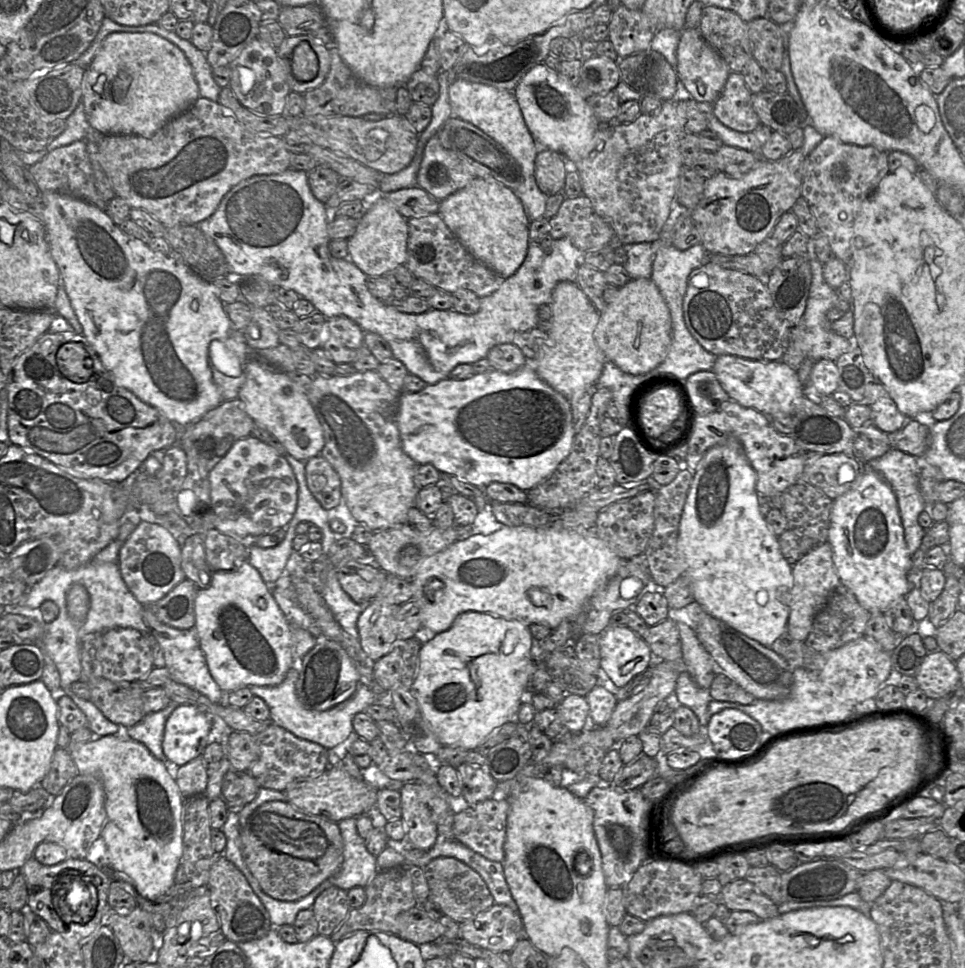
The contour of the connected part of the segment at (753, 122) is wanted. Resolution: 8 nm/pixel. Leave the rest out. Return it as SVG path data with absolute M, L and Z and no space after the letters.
M740 72L730 73L712 110L722 124L738 132L754 132L761 124L752 104L752 93Z

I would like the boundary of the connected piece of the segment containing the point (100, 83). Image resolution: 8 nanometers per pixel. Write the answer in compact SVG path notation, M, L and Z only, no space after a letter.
M113 32L102 42L83 78L82 103L89 125L105 135L152 137L200 97L183 51L149 32Z

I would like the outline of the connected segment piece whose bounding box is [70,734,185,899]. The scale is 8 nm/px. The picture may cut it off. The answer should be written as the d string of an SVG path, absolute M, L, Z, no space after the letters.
M124 734L95 737L86 743L77 744L70 756L80 774L98 775L102 781L106 822L101 836L107 845L112 869L129 876L141 896L156 899L163 895L174 884L183 855L185 800L174 778L174 767L170 762L158 760L144 744Z

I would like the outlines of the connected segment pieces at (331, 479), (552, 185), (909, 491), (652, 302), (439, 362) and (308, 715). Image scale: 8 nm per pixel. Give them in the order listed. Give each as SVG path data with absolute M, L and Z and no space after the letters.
M321 454L305 462L305 476L309 490L324 509L333 509L341 503L341 479Z
M544 149L535 159L535 177L539 189L547 196L560 194L564 188L566 174L575 170L559 153Z
M894 448L865 464L867 468L877 472L891 486L896 495L904 528L904 539L911 557L920 548L926 531L918 522L919 515L927 508L919 487L920 472L924 464L922 457L915 457Z
M637 278L620 287L614 301L600 313L594 339L606 361L624 373L641 375L665 360L671 346L671 331L670 311L658 287L652 279Z
M288 169L280 174L255 175L242 180L223 197L212 216L198 224L199 228L219 247L228 265L229 273L236 278L260 277L275 288L294 290L300 298L311 302L316 312L327 320L345 316L356 322L364 332L383 337L390 345L393 358L401 361L410 374L418 376L427 385L434 385L449 377L459 364L473 364L486 358L489 350L499 344L513 344L518 332L536 328L538 308L550 304L552 292L561 281L577 283L578 269L583 264L583 251L567 238L554 240L550 252L544 251L539 243L530 241L526 258L519 269L505 279L491 295L480 298L480 309L473 315L464 315L454 310L435 310L421 314L398 311L390 302L375 298L368 290L367 276L349 259L334 258L329 251L331 238L328 223L332 217L326 205L313 195L308 173Z
M294 664L284 680L275 686L249 686L252 694L262 698L270 709L270 721L293 733L295 736L317 743L327 749L347 745L356 738L353 728L354 716L377 703L377 689L366 683L360 683L356 691L345 701L325 711L314 711L304 708L296 695L296 682L300 674L300 664Z

